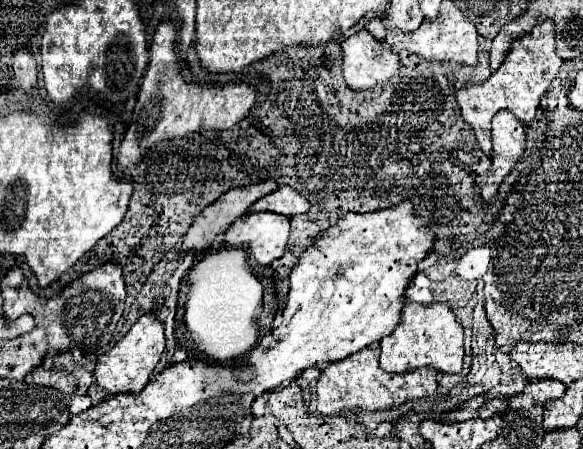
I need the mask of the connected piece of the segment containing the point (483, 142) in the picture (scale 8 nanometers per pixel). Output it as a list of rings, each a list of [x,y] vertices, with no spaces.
[[[546,19],[544,23],[536,25],[530,33],[514,41],[510,53],[506,55],[504,63],[484,81],[484,83],[470,83],[460,89],[456,101],[460,105],[462,117],[476,133],[476,139],[486,155],[492,153],[492,137],[490,137],[490,121],[500,109],[510,109],[522,123],[530,123],[538,109],[542,95],[548,91],[552,79],[558,75],[562,59],[556,55],[554,43],[554,23]]]

